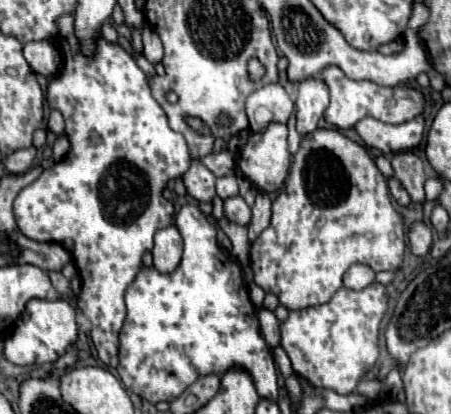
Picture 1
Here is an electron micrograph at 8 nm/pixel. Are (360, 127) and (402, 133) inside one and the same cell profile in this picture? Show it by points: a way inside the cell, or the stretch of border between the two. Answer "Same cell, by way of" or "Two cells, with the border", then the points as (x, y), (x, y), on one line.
Same cell, by way of (381, 130)

